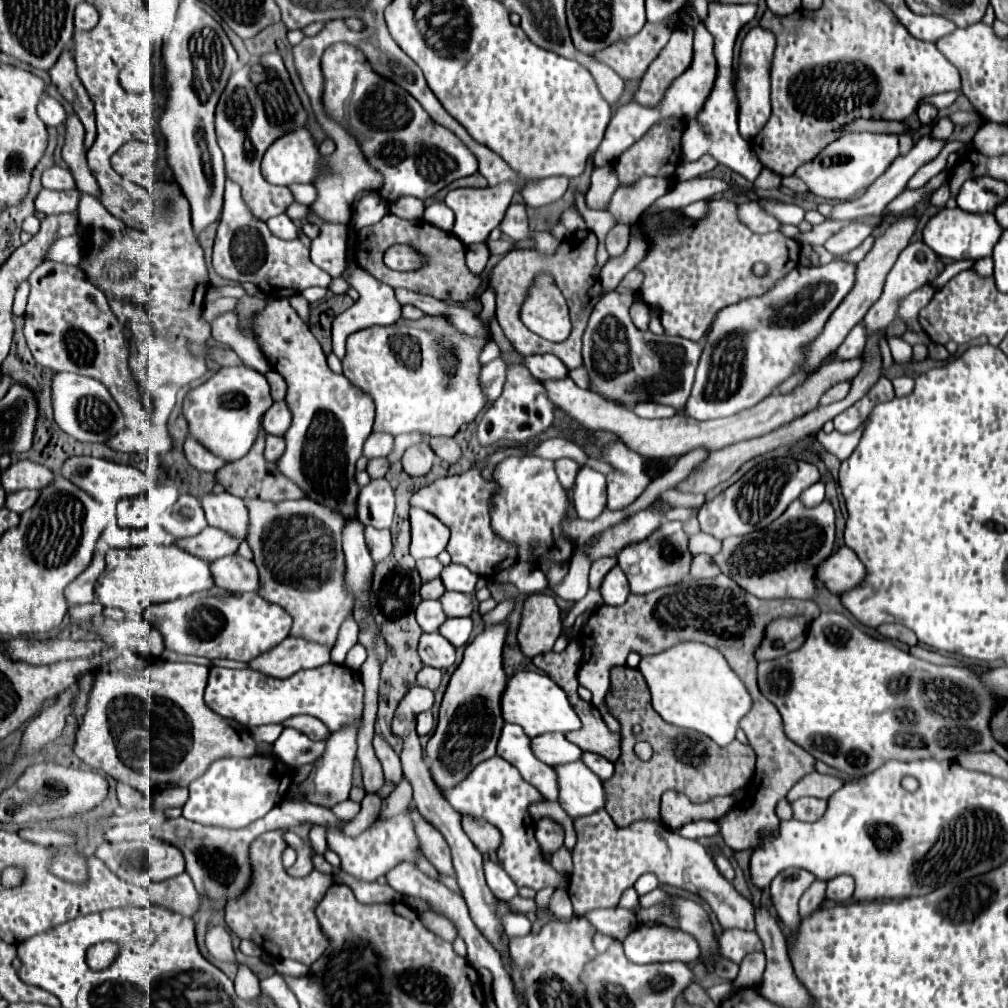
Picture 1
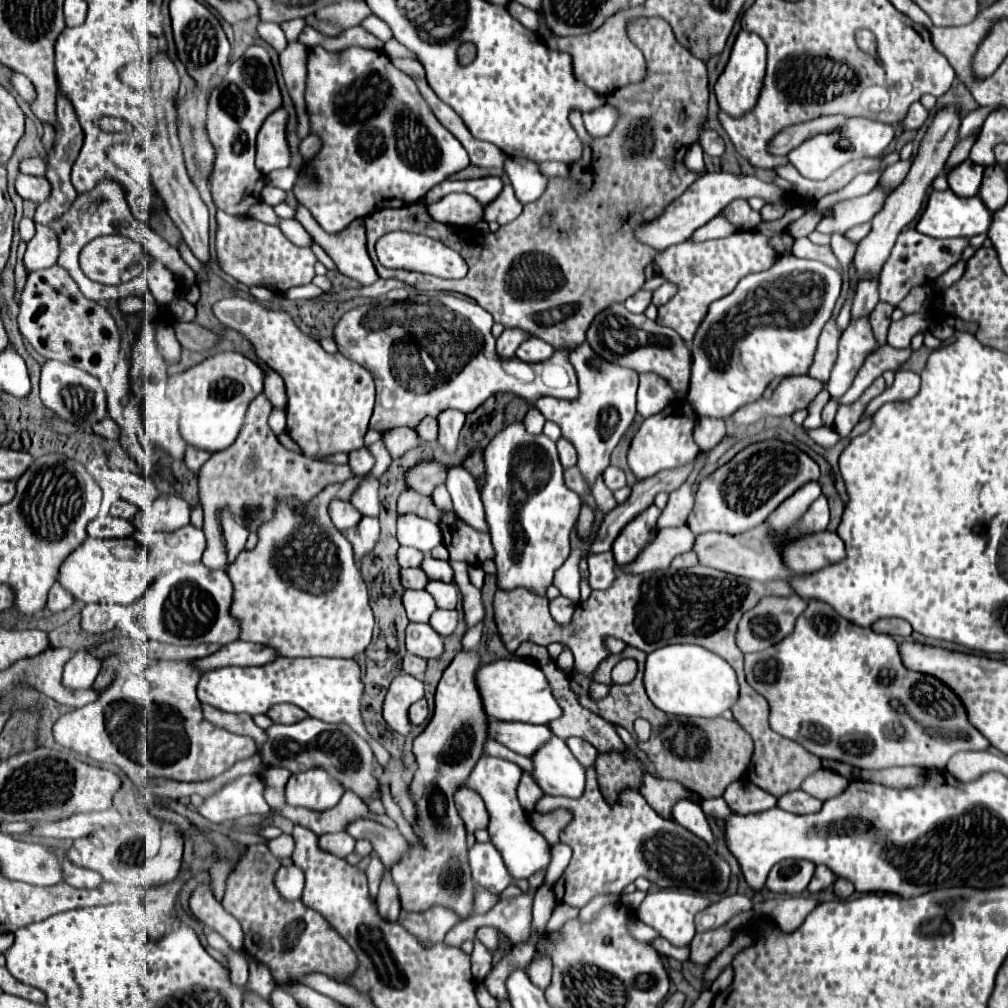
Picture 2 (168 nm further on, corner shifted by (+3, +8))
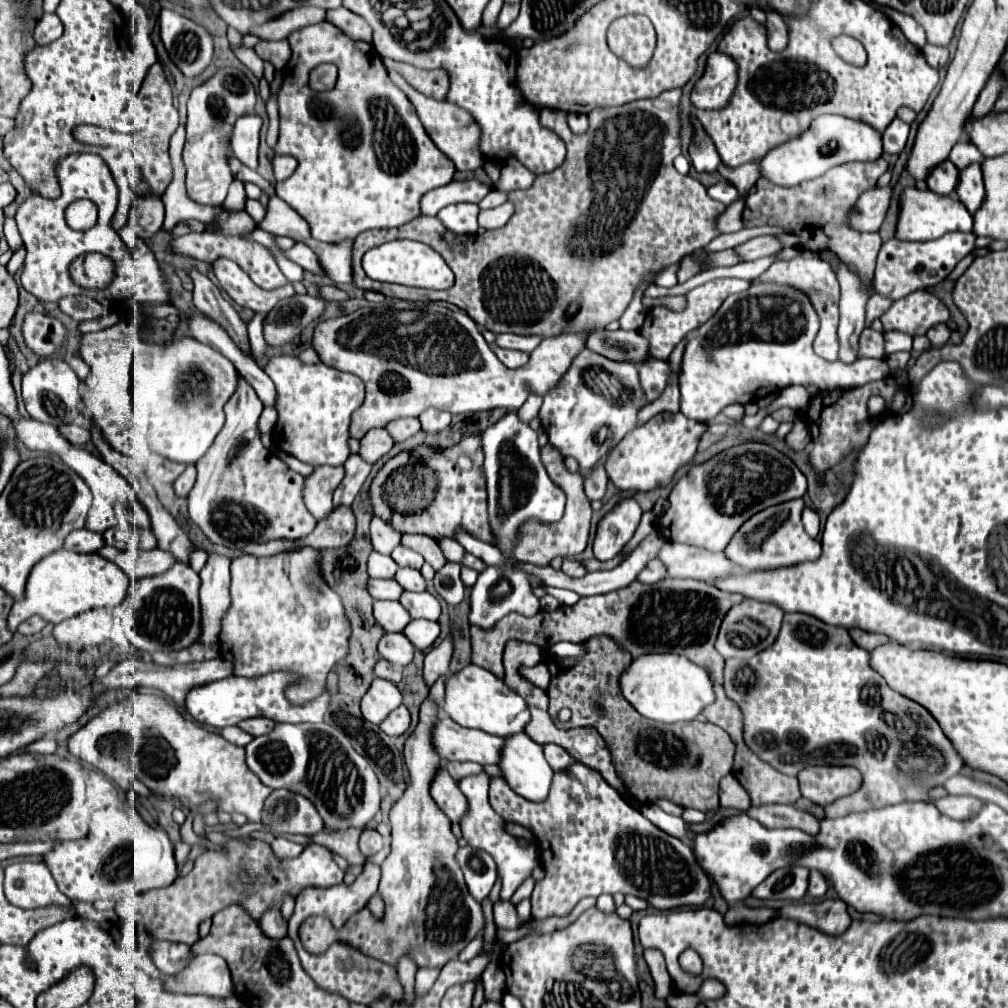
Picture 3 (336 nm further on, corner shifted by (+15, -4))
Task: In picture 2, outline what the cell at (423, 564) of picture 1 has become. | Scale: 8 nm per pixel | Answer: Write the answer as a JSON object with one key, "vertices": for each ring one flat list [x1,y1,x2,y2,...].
{"vertices":[[399,546,399,550,397,550,397,564,401,568,417,568,421,564,421,560,423,560,423,554,419,550]]}

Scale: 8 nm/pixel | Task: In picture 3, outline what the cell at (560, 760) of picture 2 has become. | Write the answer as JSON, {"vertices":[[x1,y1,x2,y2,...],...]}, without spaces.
{"vertices":[[515,734,513,738,507,738,509,746,505,746,505,758,501,758,499,768,505,774,505,782,523,798,531,802,543,802,549,796,551,782,553,782,553,768,549,768,549,762,545,760,543,746,533,742,527,734]]}

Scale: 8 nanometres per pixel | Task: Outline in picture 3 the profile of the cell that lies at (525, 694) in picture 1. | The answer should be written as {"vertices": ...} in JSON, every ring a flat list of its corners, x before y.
{"vertices":[[467,666,461,672,453,674,447,680,445,688,445,704,443,710,461,726,465,728,479,728,489,734,499,734,503,738,525,732,525,726,531,720,527,702,513,692,503,678,497,678,493,672,481,668,481,666]]}

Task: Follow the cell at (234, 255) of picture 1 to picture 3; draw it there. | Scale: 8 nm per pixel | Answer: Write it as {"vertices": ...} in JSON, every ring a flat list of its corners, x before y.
{"vertices":[[217,258,213,262,213,272,221,284,221,288,239,304,245,308,251,308,253,312,269,312,275,308,279,300,291,298,295,294,295,288,291,282,275,288,275,290,263,290,259,288,243,268,229,260,229,258]]}

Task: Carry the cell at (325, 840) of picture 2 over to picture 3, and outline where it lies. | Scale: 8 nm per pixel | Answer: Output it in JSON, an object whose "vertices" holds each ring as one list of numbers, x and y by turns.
{"vertices":[[257,840,257,846,233,846,233,842,229,842,229,846,225,846,225,854,207,850,195,860,189,874,175,878,175,882,165,888,141,894,139,918,157,938,185,942,191,946,199,940,199,924,225,906,225,890,221,880,227,880,227,904,239,902,255,920,259,920,269,906,281,906,281,896,285,890,297,896,297,892,305,886,341,884,343,874,345,872,335,864,333,854,317,844,305,846,297,858,281,862,271,852,271,846,261,840]]}

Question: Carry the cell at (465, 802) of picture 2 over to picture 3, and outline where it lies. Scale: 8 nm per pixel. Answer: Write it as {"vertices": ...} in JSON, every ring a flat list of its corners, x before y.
{"vertices":[[449,772,437,774,437,782,433,782,431,786,431,796,435,800,435,804,445,810,445,816,453,822,459,824,461,818,467,814,469,806,467,806,467,798,463,796,463,792,459,790,457,782,449,776]]}

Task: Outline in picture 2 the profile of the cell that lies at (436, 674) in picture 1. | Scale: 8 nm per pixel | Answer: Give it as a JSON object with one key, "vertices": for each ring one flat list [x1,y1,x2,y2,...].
{"vertices":[[405,654,405,658,403,658,403,672,411,674,411,676,415,676,419,680,423,680,425,668,427,668,427,662,423,658,413,656,413,654]]}

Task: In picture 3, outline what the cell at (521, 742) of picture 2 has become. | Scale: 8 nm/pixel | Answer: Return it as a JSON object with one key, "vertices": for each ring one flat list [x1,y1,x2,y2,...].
{"vertices":[[441,714,441,722,437,722,435,746,441,750,445,760,471,760,477,764,499,764,505,748,505,738,487,734,483,730,463,728,453,722,447,714]]}

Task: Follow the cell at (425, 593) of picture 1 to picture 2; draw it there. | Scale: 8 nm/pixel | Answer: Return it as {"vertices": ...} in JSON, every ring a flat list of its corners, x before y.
{"vertices":[[401,568,401,584,405,588,423,590,427,582,429,582,429,578,421,568]]}

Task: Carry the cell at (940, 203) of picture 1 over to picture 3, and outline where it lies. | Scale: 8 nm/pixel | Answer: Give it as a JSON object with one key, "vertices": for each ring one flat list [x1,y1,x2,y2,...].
{"vertices":[[993,74,993,76,989,78,989,82,985,84,983,92,979,94,979,98,977,98,975,106,973,106,971,118,975,118,975,120,977,120,977,118,987,116,987,114,991,112,991,108,993,108,995,100,997,100,997,96,999,96,999,92,1003,90,1003,86,1005,86,1005,80,1003,80,999,74]]}

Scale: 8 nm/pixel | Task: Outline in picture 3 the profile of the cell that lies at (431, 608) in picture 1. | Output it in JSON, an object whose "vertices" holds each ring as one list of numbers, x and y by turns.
{"vertices":[[377,600,373,604,373,614,375,614,377,622,381,622,381,626,387,632,403,632,405,626,411,622,411,616,401,606,401,602,383,602,383,600]]}

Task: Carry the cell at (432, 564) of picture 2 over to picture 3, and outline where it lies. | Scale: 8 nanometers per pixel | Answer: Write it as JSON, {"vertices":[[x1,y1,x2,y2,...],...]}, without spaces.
{"vertices":[[399,568,395,580,397,580,405,590,411,590,411,592,425,592,425,590,427,590,425,578,423,578,421,572,415,570,415,568]]}

